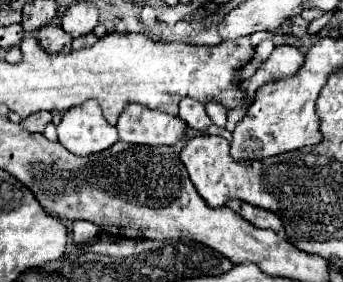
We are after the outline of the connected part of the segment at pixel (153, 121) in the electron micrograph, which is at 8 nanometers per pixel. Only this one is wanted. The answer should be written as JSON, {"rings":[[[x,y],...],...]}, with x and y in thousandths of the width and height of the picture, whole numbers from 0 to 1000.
{"rings":[[[376,376],[341,433],[347,489],[376,511],[504,518],[539,489],[545,433],[522,411],[493,411],[458,390]]]}

